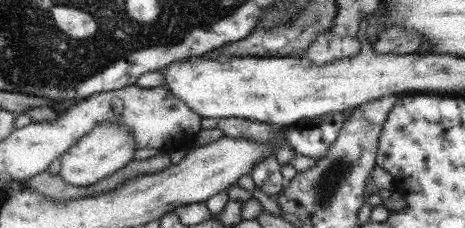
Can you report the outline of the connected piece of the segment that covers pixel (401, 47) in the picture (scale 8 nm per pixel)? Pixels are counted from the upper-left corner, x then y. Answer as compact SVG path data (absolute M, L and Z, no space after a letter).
M386 29L380 33L378 41L372 45L374 53L378 55L386 55L386 53L394 53L394 55L408 55L408 53L416 53L418 45L422 37L412 33L412 31L404 31L404 29Z

